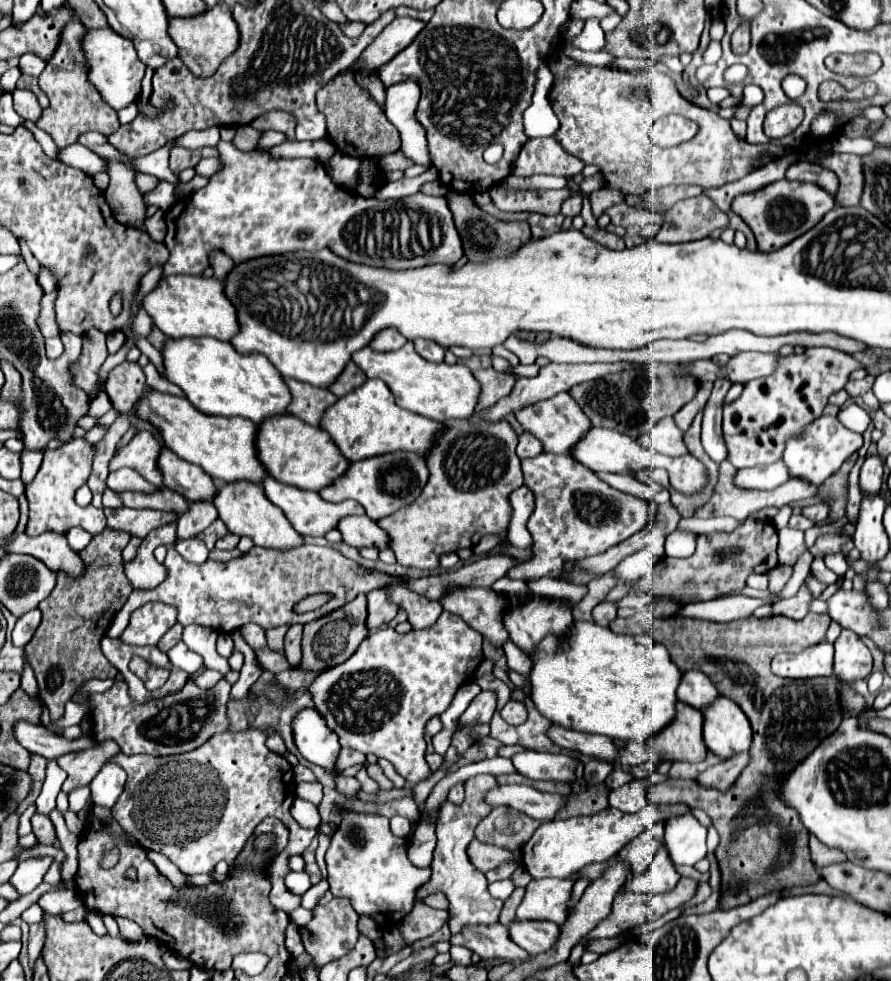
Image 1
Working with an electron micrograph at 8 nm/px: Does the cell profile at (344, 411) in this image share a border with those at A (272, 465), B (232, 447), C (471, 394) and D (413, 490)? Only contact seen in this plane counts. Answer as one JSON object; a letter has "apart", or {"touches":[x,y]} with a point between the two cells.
{"A":{"touches":[334,443]},"B":"apart","C":{"touches":[401,406]},"D":{"touches":[389,452]}}

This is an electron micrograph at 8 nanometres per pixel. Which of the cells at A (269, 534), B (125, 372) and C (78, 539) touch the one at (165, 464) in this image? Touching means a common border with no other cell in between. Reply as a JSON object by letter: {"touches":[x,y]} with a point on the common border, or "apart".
{"A":{"touches":[215,492]},"B":"apart","C":"apart"}

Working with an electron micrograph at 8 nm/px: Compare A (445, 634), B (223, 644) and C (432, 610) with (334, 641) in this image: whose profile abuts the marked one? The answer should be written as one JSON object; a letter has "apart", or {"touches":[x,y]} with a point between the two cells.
{"A":{"touches":[352,653]},"B":"apart","C":"apart"}

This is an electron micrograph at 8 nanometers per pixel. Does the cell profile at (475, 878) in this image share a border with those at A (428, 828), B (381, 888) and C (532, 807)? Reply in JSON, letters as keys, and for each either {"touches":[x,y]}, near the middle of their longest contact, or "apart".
{"A":{"touches":[436,843]},"B":{"touches":[425,882]},"C":{"touches":[483,796]}}

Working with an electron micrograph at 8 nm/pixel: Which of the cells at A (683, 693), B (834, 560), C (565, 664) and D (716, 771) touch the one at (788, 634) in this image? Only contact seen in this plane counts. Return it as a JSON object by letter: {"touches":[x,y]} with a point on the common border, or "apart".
{"A":{"touches":[704,675]},"B":"apart","C":{"touches":[667,652]},"D":{"touches":[732,783]}}

